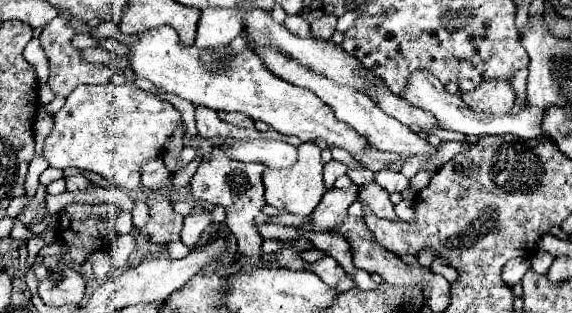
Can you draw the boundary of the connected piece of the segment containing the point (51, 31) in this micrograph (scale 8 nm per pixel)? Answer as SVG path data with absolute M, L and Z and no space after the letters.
M56 16L46 28L44 32L40 34L40 40L42 40L42 46L50 58L50 78L48 78L48 86L52 88L52 92L58 96L58 98L66 98L76 86L80 84L106 84L110 82L112 78L112 70L108 66L102 66L102 64L90 64L90 62L84 62L82 60L82 54L78 48L72 46L72 39L78 34L74 30L74 26L68 22L68 18L64 16Z

